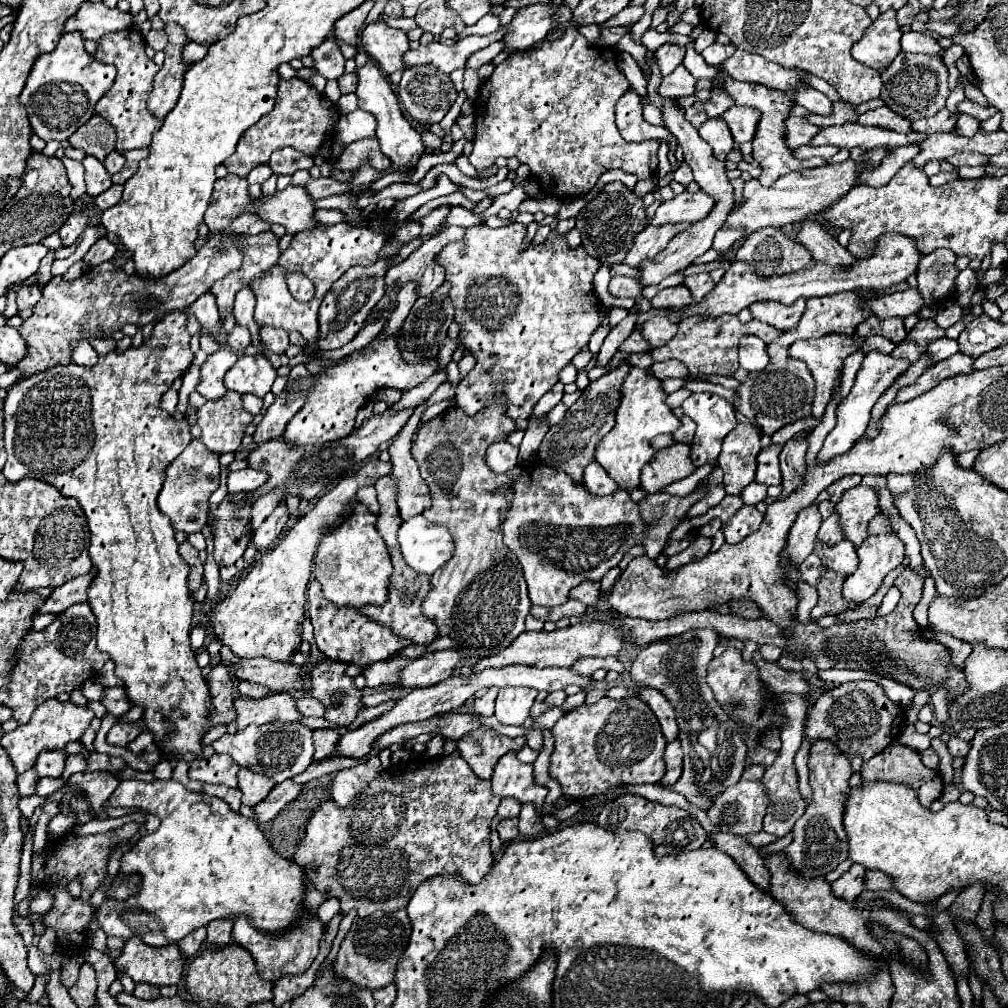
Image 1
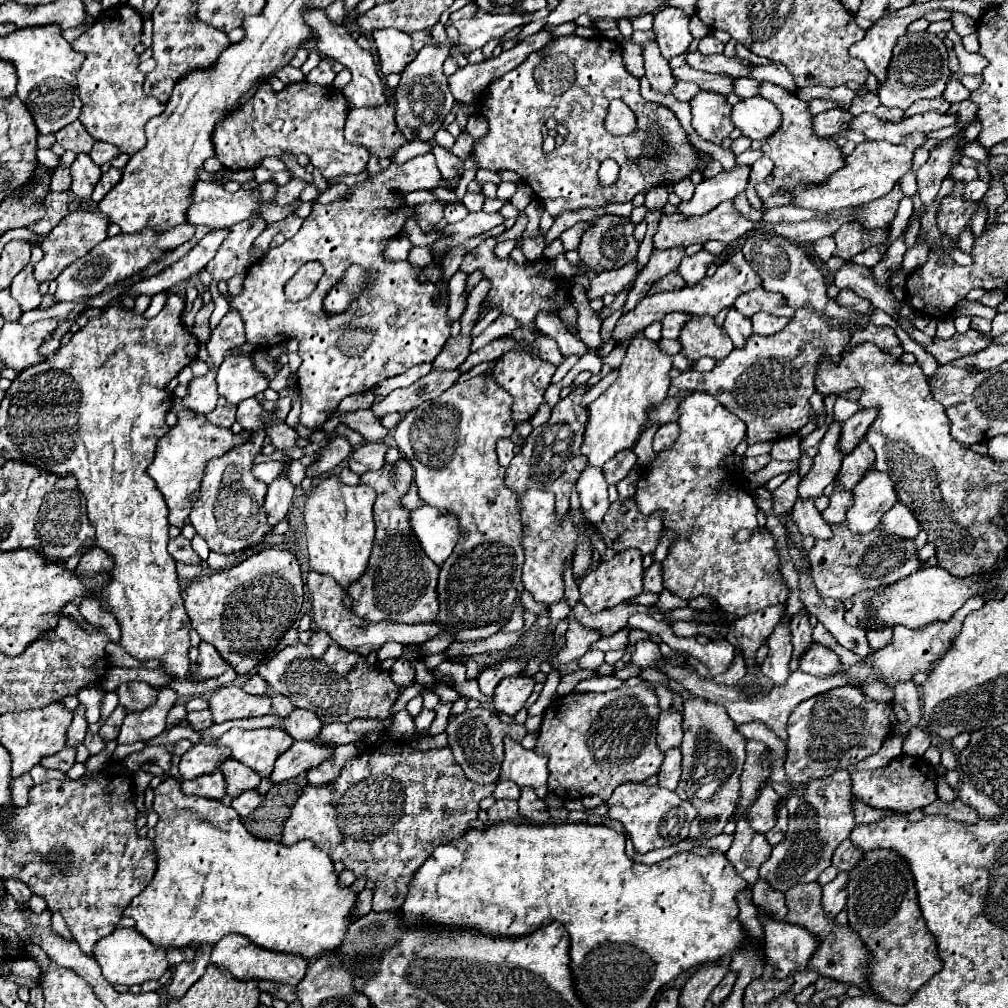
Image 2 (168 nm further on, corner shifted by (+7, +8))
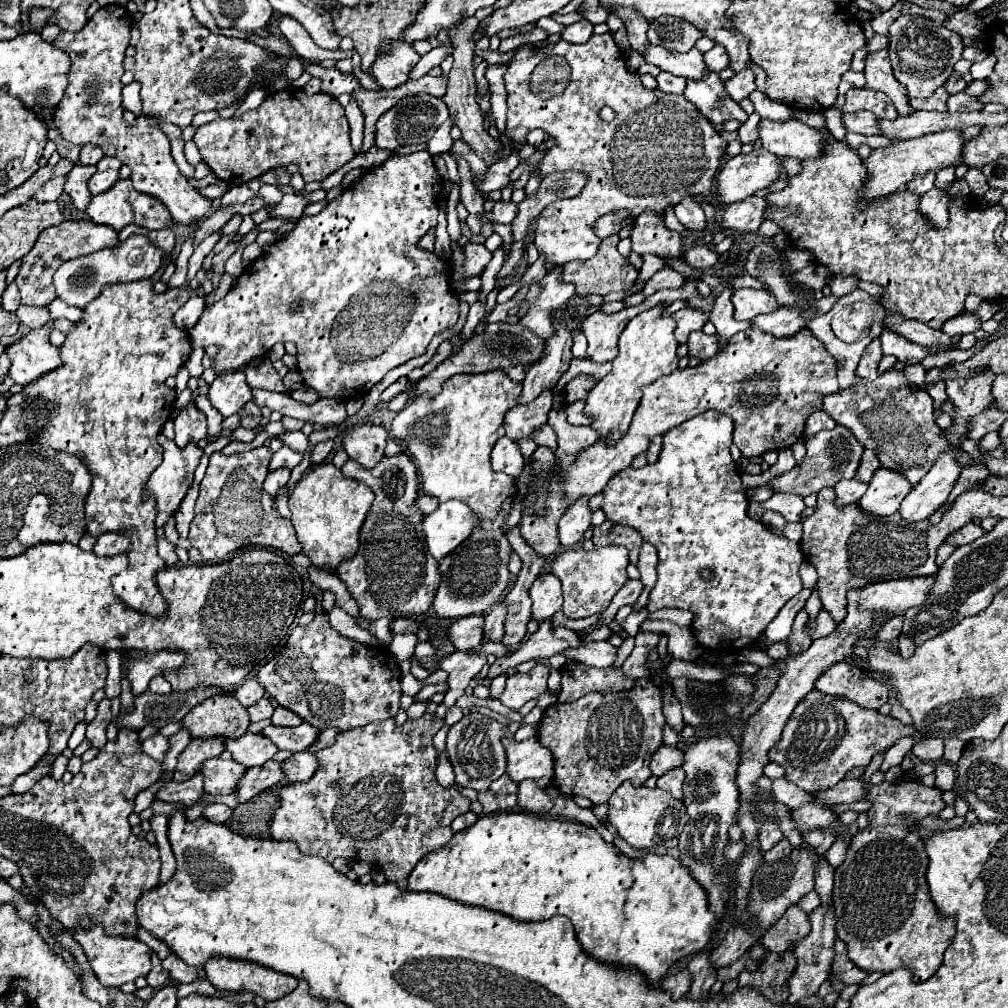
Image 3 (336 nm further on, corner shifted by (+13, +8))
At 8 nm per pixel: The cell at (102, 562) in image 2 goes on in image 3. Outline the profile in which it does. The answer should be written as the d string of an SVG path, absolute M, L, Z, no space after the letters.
M102 534L94 546L94 554L96 556L116 556L116 554L122 554L128 550L128 542L124 538L122 542L122 536L120 534Z

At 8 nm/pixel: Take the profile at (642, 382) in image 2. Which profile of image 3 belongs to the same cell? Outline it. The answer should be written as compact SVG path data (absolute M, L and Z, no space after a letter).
M662 308L646 310L638 316L634 316L624 332L620 334L618 342L618 356L612 360L612 372L606 374L588 394L584 414L592 420L590 428L598 432L598 436L612 446L618 442L624 432L630 426L630 420L634 416L634 410L638 408L642 388L652 384L664 374L672 374L678 368L678 356L676 356L676 338L674 338L674 320L662 318Z

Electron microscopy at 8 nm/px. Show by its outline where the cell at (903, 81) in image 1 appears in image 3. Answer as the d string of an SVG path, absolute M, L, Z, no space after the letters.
M900 16L890 26L888 38L892 70L896 80L906 86L908 98L930 98L936 88L940 88L950 78L952 68L962 54L962 38L956 32L922 16Z

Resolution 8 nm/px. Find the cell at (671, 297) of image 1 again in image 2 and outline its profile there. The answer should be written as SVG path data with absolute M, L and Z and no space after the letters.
M670 272L668 276L664 276L664 278L660 278L660 280L656 280L656 282L652 284L652 288L650 288L648 294L668 292L668 290L680 290L680 288L684 288L684 286L686 286L686 282L680 278L680 274L678 274L678 272Z

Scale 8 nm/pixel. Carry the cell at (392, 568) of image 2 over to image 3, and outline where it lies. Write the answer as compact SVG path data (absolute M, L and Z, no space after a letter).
M404 452L390 458L384 456L382 462L372 470L362 470L356 462L348 460L342 468L342 474L346 478L368 484L376 496L360 532L358 554L350 562L344 562L336 572L340 580L348 586L352 598L358 602L360 616L368 620L378 620L384 616L398 618L402 614L426 614L434 602L434 594L440 582L440 572L438 572L438 562L430 558L430 552L426 550L426 542L422 538L422 512L414 506L414 498L418 496L418 474L414 462L410 462L410 458L406 458Z

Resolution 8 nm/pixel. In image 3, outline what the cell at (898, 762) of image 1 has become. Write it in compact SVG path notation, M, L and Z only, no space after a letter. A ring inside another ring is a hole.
M902 776L902 778L896 780L896 782L882 782L882 784L878 784L878 786L874 786L874 784L870 784L870 782L862 780L862 778L840 780L840 782L838 782L836 786L832 786L830 790L822 790L822 792L816 792L816 794L814 794L816 800L822 802L824 805L850 804L861 800L868 800L868 802L872 804L872 808L868 810L868 822L870 822L870 824L852 838L850 848L848 848L848 854L846 854L846 860L844 860L844 862L836 868L836 872L834 872L834 892L832 892L832 904L834 904L834 908L836 908L836 934L838 934L840 940L844 940L844 944L846 944L846 948L848 948L848 958L850 958L858 968L866 970L868 974L874 974L874 972L884 972L884 974L886 974L886 972L892 972L892 970L898 970L898 968L908 968L908 970L912 972L914 982L924 982L924 980L928 980L928 978L938 970L938 966L940 966L940 962L942 962L942 952L946 950L946 944L952 942L952 936L954 936L954 918L942 918L942 916L934 910L934 904L930 902L930 894L926 892L926 862L928 862L928 858L926 858L926 852L924 852L922 838L916 836L916 832L914 832L916 822L918 822L920 818L924 818L924 816L936 816L936 814L946 806L946 804L942 802L940 794L942 794L942 792L940 792L936 786L934 786L934 788L928 788L928 786L924 786L918 778L910 778L910 776ZM904 814L912 816L912 820L902 820Z

